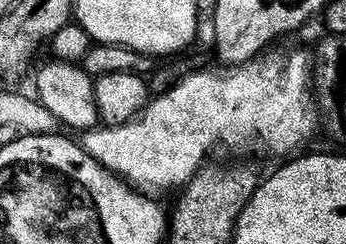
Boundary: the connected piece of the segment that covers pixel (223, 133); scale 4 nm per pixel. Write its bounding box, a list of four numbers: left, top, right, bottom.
[82,49,318,195]

